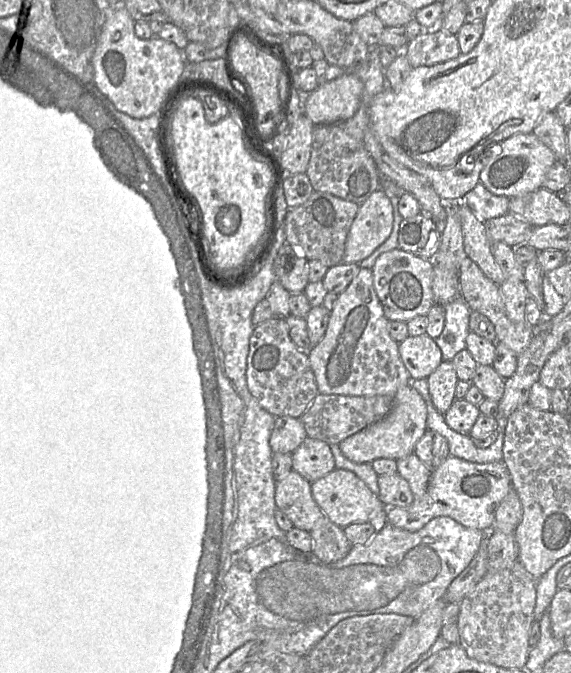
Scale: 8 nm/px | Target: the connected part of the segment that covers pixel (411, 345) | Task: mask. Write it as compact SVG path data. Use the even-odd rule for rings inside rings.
M427 334L409 335L399 343L398 352L411 380L427 379L443 362L440 348Z

